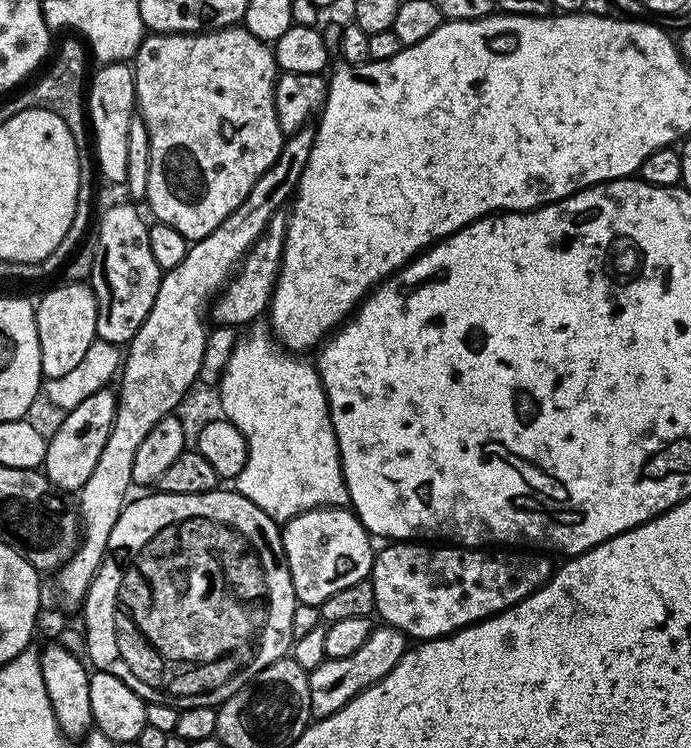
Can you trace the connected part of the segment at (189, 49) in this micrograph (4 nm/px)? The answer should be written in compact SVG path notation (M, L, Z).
M233 26L218 28L210 32L152 32L145 35L138 46L134 57L134 71L136 73L136 102L138 114L146 122L146 130L150 134L150 182L146 204L152 207L152 212L157 221L166 226L174 226L178 234L185 236L190 242L206 238L206 234L214 231L223 220L250 194L254 182L276 164L280 153L285 151L286 137L278 126L278 114L274 106L274 90L278 69L273 49L265 41L254 38L247 28Z

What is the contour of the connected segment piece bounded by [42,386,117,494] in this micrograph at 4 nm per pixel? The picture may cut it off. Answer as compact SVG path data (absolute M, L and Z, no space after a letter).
M107 386L63 413L61 426L52 439L47 441L42 465L44 475L61 492L79 493L86 486L90 474L94 474L94 466L102 455L102 446L106 446L106 438L110 438L110 430L114 426L116 397L117 393Z

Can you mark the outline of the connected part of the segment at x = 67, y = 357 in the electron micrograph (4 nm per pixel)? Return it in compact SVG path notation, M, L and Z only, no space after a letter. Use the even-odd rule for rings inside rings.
M60 284L35 301L36 329L40 347L40 371L47 379L58 379L78 366L92 343L98 339L98 306L91 287L84 284Z

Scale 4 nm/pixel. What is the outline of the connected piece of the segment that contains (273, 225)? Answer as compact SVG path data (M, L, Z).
M287 211L276 212L270 218L263 236L249 250L245 256L242 267L228 281L226 287L216 297L210 316L220 324L240 324L247 326L259 321L260 316L269 311L272 303L272 291L276 288L276 279L280 276L280 264L284 261L284 250L288 242L288 217Z

